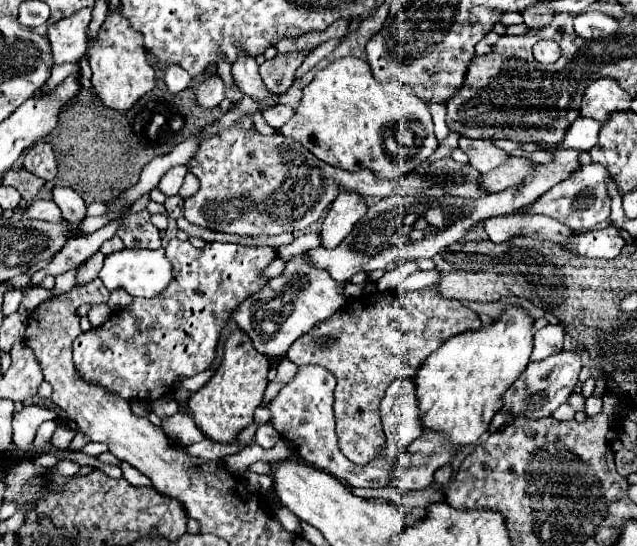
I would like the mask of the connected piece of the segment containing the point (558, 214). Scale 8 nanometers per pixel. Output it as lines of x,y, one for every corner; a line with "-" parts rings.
601,163
593,165
583,165
575,177
569,177
567,181
561,181
553,189
549,189
545,195
541,195
527,211
525,215
549,215
561,223
565,223
571,229
577,229
579,233
591,231
597,223
607,221
611,213
611,203
607,197
607,179
609,171

